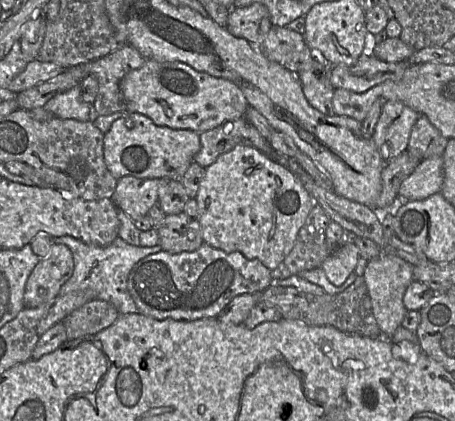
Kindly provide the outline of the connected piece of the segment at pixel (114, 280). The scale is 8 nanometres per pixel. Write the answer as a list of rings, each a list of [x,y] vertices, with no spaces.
[[[68,235],[54,237],[53,242],[69,247],[75,264],[71,278],[60,288],[59,296],[82,291],[91,294],[91,299],[111,303],[120,314],[139,313],[138,307],[128,290],[128,277],[137,262],[150,254],[163,250],[159,244],[153,247],[135,246],[118,236],[110,245],[100,247],[84,243]]]

